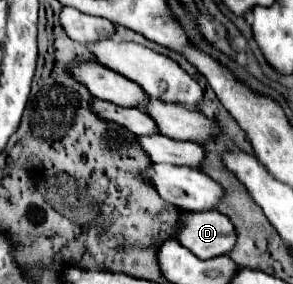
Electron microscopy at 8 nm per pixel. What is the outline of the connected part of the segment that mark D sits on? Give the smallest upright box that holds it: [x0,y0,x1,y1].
[177,211,235,259]

